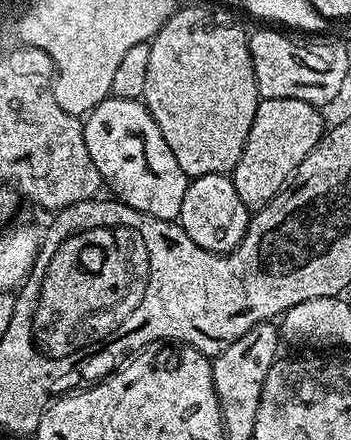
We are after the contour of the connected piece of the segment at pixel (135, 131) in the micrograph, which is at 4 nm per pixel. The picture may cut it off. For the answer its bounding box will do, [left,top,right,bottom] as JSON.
[83,95,190,221]

